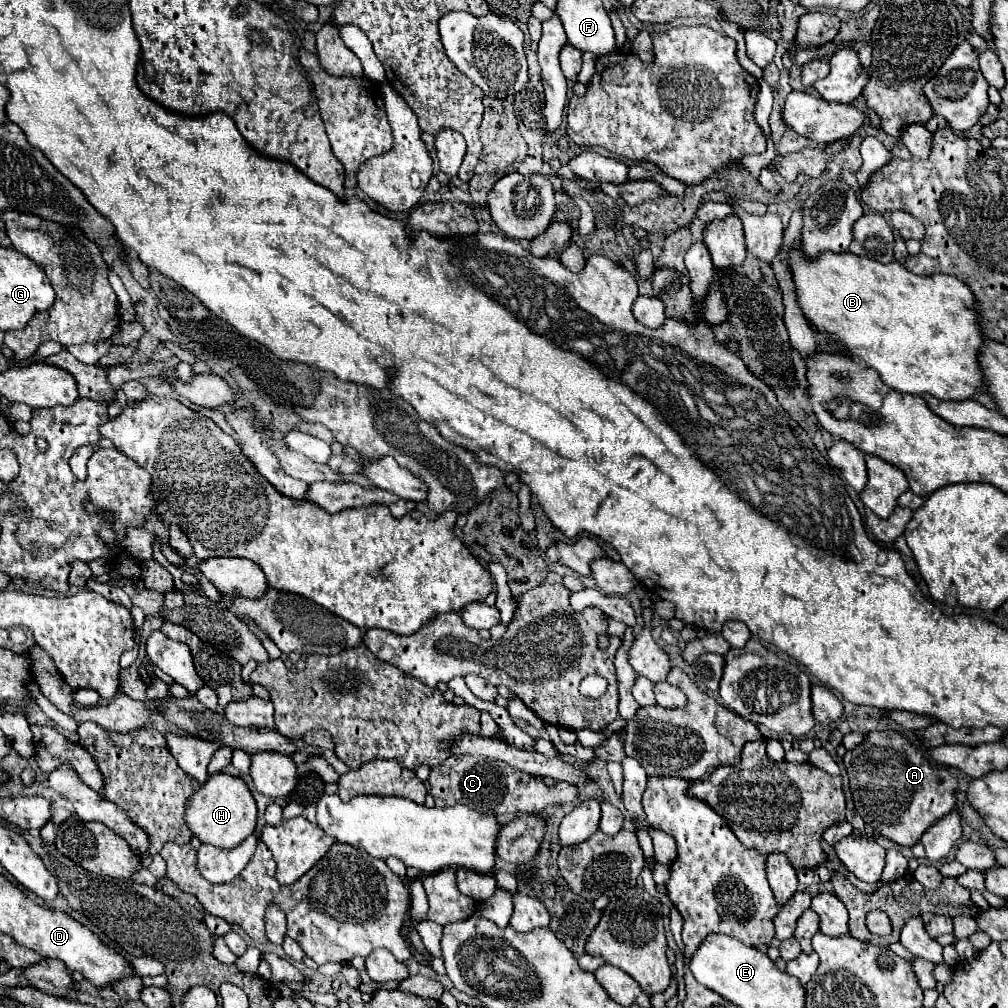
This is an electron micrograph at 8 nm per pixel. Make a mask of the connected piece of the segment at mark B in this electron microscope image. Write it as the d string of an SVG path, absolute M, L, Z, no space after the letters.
M801 242L789 248L789 266L795 298L807 322L817 332L841 342L851 358L863 360L867 366L875 368L889 388L915 396L931 394L939 400L967 400L977 390L983 390L977 364L983 334L977 326L973 292L959 278L947 274L917 276L899 262L881 264L851 252L821 252L817 260L809 260L805 252L801 252Z

